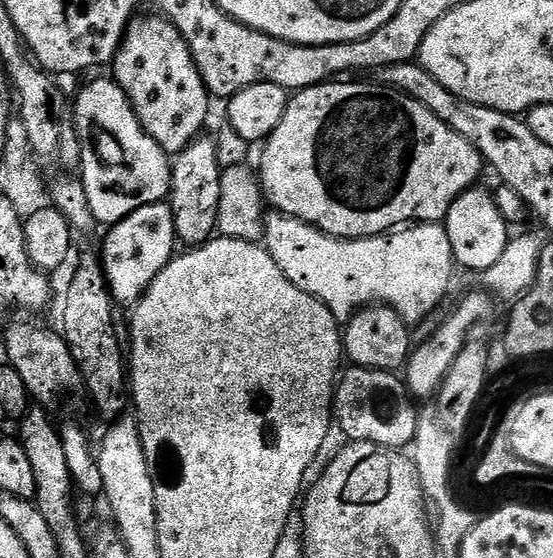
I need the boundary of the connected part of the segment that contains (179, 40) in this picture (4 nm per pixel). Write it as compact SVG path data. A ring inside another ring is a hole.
M165 16L131 21L112 63L113 81L126 94L144 132L160 144L164 153L178 154L203 133L210 118L212 95L194 63L190 45Z

